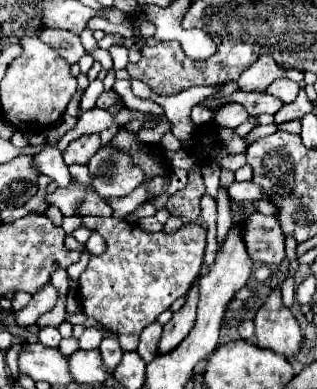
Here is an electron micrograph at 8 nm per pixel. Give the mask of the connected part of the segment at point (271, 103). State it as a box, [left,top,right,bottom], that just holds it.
[200,89,284,115]

